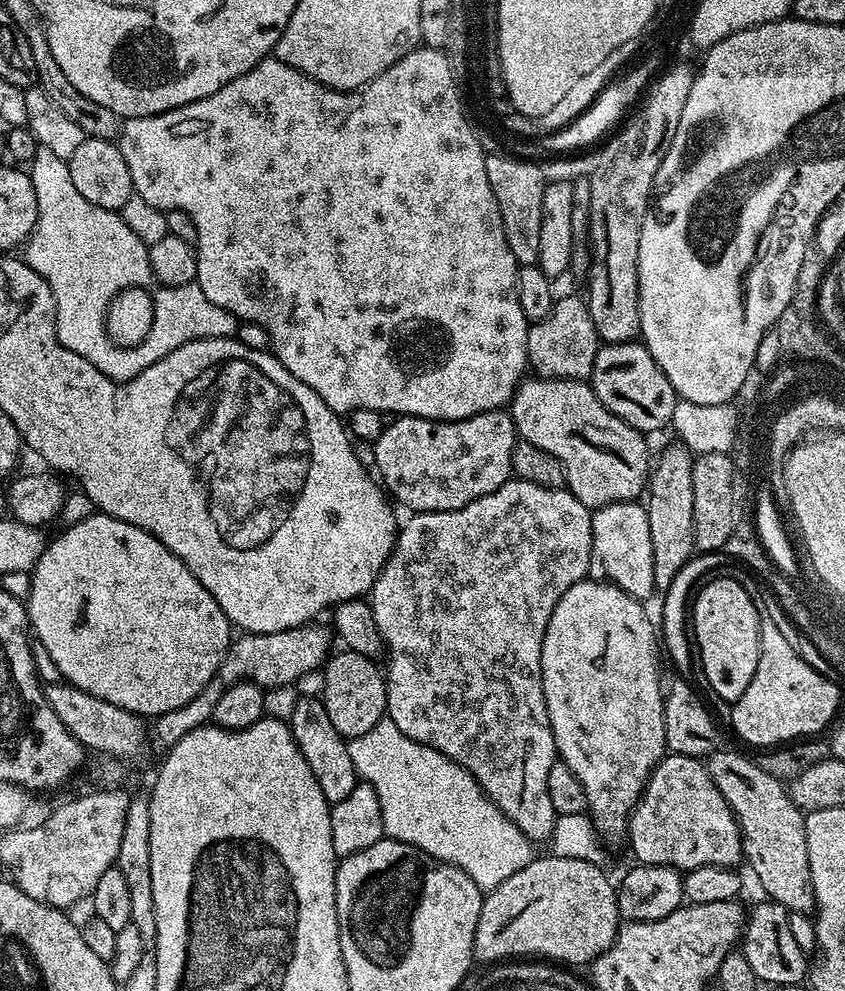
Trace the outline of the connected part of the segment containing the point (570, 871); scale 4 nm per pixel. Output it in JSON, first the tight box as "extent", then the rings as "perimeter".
{"extent":[472,855,622,965],"perimeter":[[[537,855],[529,864],[522,866],[518,874],[510,874],[502,886],[485,895],[474,934],[472,950],[475,959],[480,962],[508,962],[513,958],[547,958],[552,962],[565,960],[568,964],[591,965],[616,941],[616,934],[622,927],[616,901],[617,885],[608,881],[604,870],[599,864],[578,858]]]}

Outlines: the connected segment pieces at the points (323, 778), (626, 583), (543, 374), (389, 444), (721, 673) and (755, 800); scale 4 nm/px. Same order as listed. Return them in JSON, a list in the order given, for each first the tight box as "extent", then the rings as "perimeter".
[{"extent":[286,695,358,805],"perimeter":[[[301,695],[286,723],[292,730],[298,750],[302,750],[302,758],[306,758],[306,766],[310,766],[310,774],[314,774],[329,805],[342,802],[342,798],[347,798],[350,790],[354,790],[358,777],[354,770],[354,762],[350,762],[348,740],[340,736],[338,730],[334,730],[334,722],[330,722],[330,714],[326,714],[323,699],[319,695]]]},{"extent":[588,500,656,602],"perimeter":[[[623,500],[617,504],[608,504],[592,512],[592,549],[588,576],[593,580],[605,580],[616,584],[626,594],[644,602],[648,595],[656,592],[654,586],[654,546],[650,546],[650,518],[646,518],[646,507],[643,503]]]},{"extent":[528,295,601,381],"perimeter":[[[561,295],[553,304],[550,314],[529,327],[528,363],[537,377],[546,380],[587,381],[594,370],[594,358],[601,343],[594,318],[590,318],[587,299],[583,295]]]},{"extent":[370,410,518,513],"perimeter":[[[497,410],[494,412],[483,412],[482,414],[474,414],[465,420],[431,420],[430,418],[418,418],[417,416],[396,416],[393,421],[393,424],[392,421],[385,423],[382,434],[376,439],[376,443],[371,445],[370,452],[372,452],[373,458],[376,459],[377,469],[375,468],[375,471],[378,473],[378,476],[378,471],[380,471],[381,477],[379,476],[379,479],[382,481],[383,487],[390,493],[391,499],[395,501],[397,505],[400,503],[405,504],[408,508],[412,508],[408,510],[411,510],[413,513],[458,510],[462,506],[466,506],[470,502],[474,502],[478,498],[490,494],[494,490],[498,490],[512,476],[512,451],[514,450],[518,437],[512,417],[507,411]]]},{"extent":[690,577,760,702],"perimeter":[[[728,577],[718,578],[695,593],[690,609],[690,627],[696,638],[698,668],[702,680],[712,687],[720,700],[735,702],[742,698],[748,680],[754,678],[756,665],[756,640],[760,636],[759,611],[738,581]]]},{"extent":[706,750,816,913],"perimeter":[[[717,750],[707,757],[706,767],[714,786],[726,798],[744,840],[743,859],[748,860],[767,899],[791,912],[811,913],[816,907],[812,893],[810,858],[806,850],[805,813],[793,802],[789,789],[740,752]]]}]

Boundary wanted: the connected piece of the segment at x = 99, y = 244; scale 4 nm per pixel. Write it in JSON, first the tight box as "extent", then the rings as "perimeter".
{"extent":[22,147,238,382],"perimeter":[[[44,147],[36,151],[36,159],[30,165],[30,175],[32,185],[36,191],[36,197],[38,198],[38,218],[36,219],[34,230],[22,245],[22,259],[24,263],[29,264],[48,283],[50,290],[54,294],[54,298],[56,299],[56,333],[62,342],[62,346],[66,346],[66,350],[74,350],[74,354],[82,354],[82,358],[86,358],[86,362],[98,366],[98,370],[102,370],[102,374],[106,374],[106,378],[123,382],[134,378],[138,374],[142,374],[142,370],[146,370],[146,366],[154,366],[154,362],[158,362],[158,358],[170,354],[170,350],[178,350],[178,346],[182,346],[186,342],[190,342],[191,340],[207,340],[208,338],[218,338],[219,336],[232,338],[237,335],[238,321],[236,317],[230,315],[226,310],[222,310],[222,306],[214,306],[214,302],[210,302],[210,298],[206,298],[206,294],[202,294],[200,287],[193,282],[186,286],[174,286],[173,288],[160,286],[155,289],[155,316],[153,318],[153,325],[150,326],[150,332],[146,334],[146,338],[141,344],[135,345],[133,348],[124,348],[122,345],[118,345],[112,341],[108,336],[105,324],[108,308],[111,306],[112,300],[120,292],[127,290],[127,288],[143,288],[153,283],[154,277],[152,275],[152,267],[150,266],[150,258],[148,257],[149,245],[144,244],[141,238],[138,238],[138,235],[134,234],[133,230],[130,230],[130,226],[123,220],[119,211],[111,212],[102,206],[94,206],[94,202],[86,202],[86,198],[82,198],[82,194],[78,194],[78,189],[74,187],[74,182],[70,182],[68,161],[58,158],[53,151]]]}

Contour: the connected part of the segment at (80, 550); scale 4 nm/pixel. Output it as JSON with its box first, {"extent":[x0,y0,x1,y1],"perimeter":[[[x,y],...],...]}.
{"extent":[26,514,234,718],"perimeter":[[[93,514],[87,516],[82,522],[69,524],[63,529],[61,536],[56,536],[47,541],[43,554],[38,558],[36,567],[30,573],[32,585],[29,586],[28,600],[26,596],[26,607],[28,610],[28,623],[33,637],[42,646],[46,646],[46,654],[54,658],[58,670],[62,670],[65,681],[77,687],[78,690],[92,694],[96,698],[104,699],[113,703],[114,706],[122,707],[143,718],[155,718],[166,714],[170,710],[178,710],[178,706],[186,706],[194,694],[198,694],[214,678],[214,674],[222,666],[228,649],[232,647],[234,639],[234,625],[226,618],[222,606],[214,602],[210,590],[190,574],[190,570],[158,538],[154,538],[146,530],[134,526],[130,522],[122,522],[117,516],[105,516]]]}

